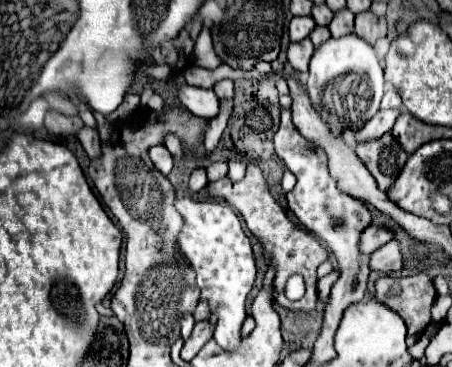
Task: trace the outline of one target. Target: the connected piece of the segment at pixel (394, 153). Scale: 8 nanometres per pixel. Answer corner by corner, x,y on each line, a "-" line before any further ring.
392,133
368,143
358,143
356,153
382,191
390,189
408,159
408,153
398,145
398,141
394,141

